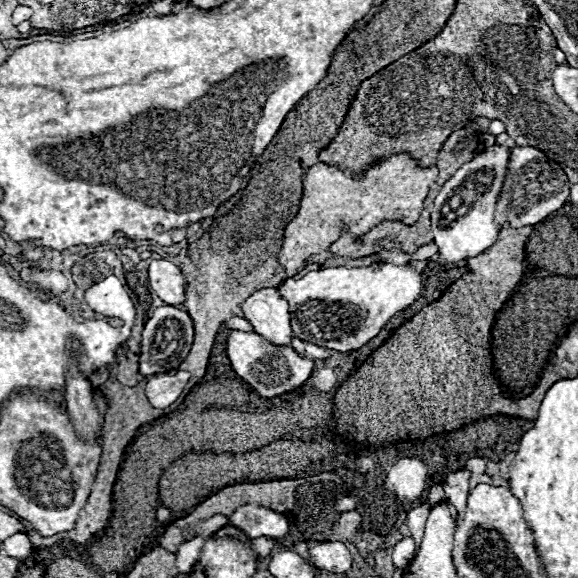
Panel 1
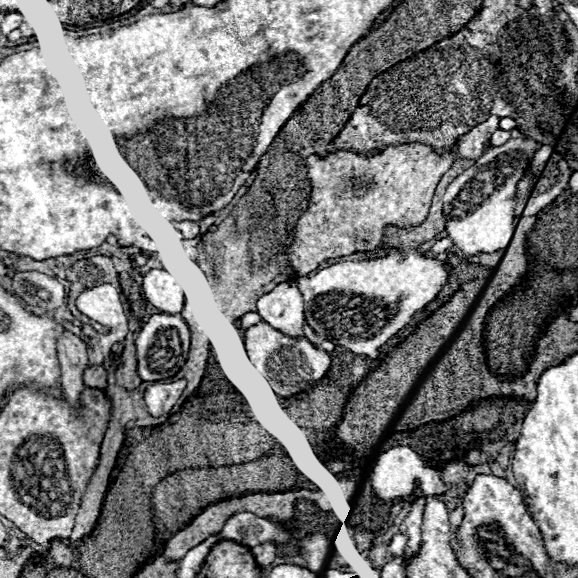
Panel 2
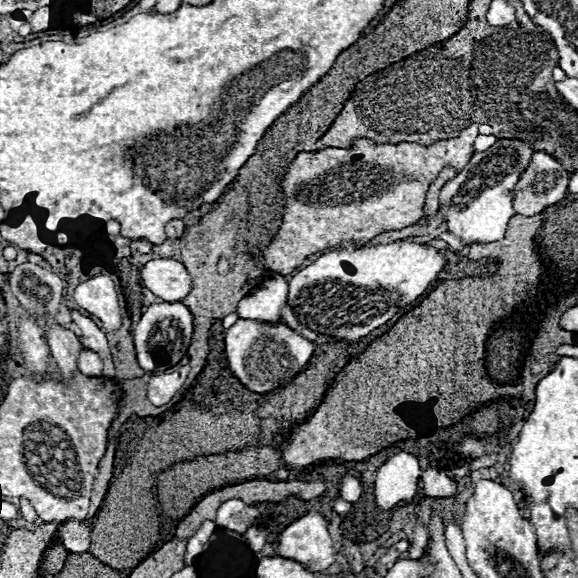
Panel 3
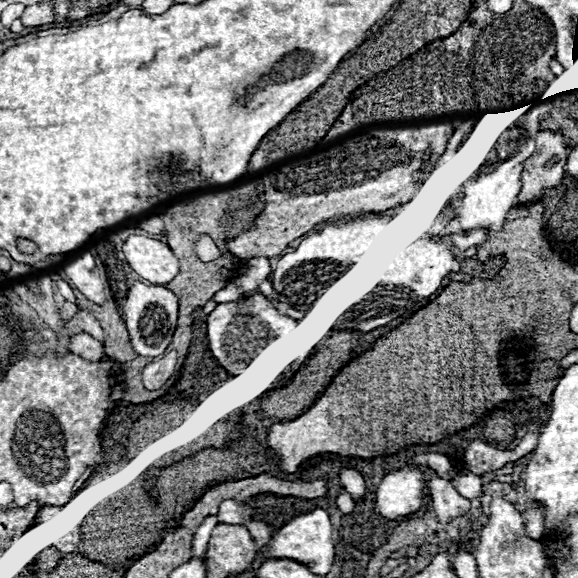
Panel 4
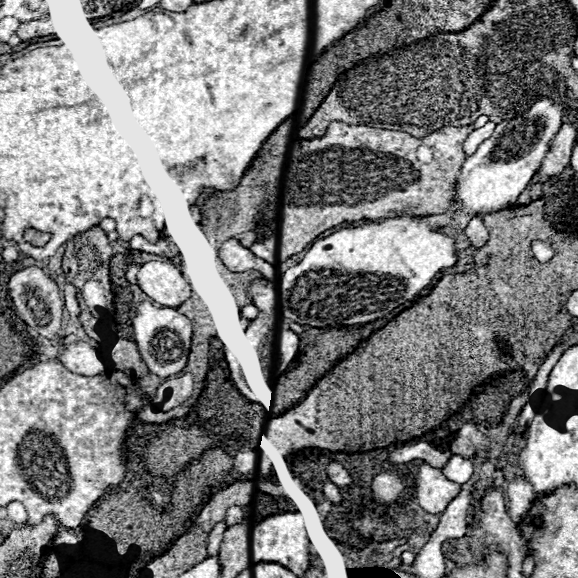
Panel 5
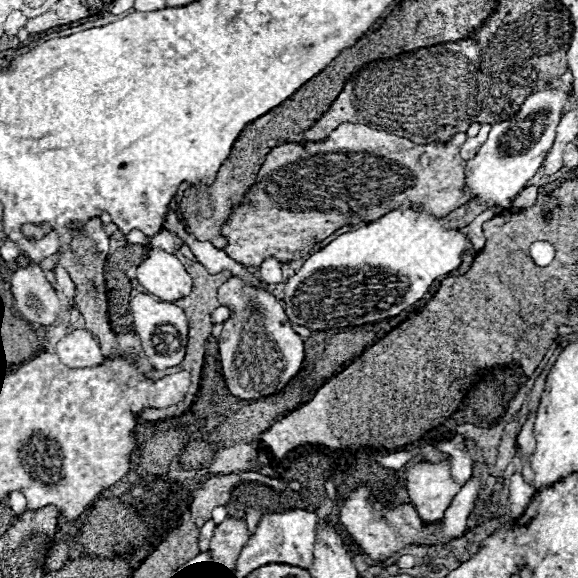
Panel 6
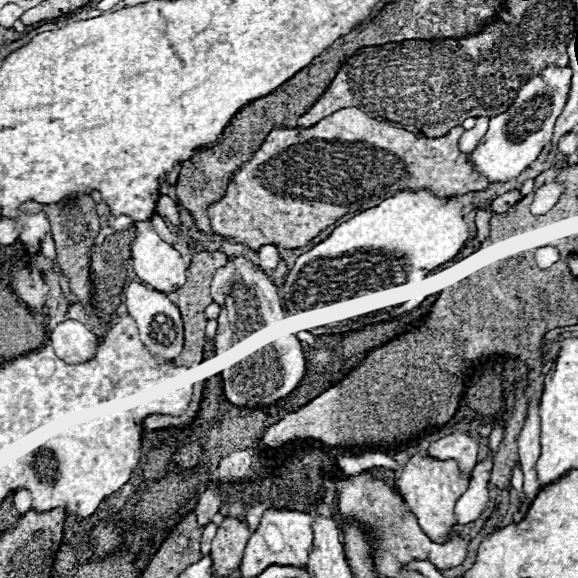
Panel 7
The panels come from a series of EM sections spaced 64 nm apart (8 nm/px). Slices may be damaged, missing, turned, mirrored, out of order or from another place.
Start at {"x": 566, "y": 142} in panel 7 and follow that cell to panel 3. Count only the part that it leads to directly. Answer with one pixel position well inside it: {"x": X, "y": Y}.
{"x": 577, "y": 183}

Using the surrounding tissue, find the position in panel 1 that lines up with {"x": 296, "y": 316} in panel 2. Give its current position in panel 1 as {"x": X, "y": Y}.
{"x": 278, "y": 317}

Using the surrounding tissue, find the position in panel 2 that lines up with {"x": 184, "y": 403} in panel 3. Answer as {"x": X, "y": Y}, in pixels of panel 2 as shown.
{"x": 182, "y": 415}

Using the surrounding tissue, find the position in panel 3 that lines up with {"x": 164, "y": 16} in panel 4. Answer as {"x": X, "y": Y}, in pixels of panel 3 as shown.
{"x": 169, "y": 16}

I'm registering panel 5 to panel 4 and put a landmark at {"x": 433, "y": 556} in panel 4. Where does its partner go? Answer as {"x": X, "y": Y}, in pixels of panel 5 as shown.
{"x": 424, "y": 544}

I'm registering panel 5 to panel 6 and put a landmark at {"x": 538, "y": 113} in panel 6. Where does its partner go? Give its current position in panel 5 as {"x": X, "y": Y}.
{"x": 544, "y": 107}

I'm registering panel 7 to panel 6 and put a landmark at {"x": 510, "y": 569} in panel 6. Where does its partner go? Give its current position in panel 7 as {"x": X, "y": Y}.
{"x": 513, "y": 576}

